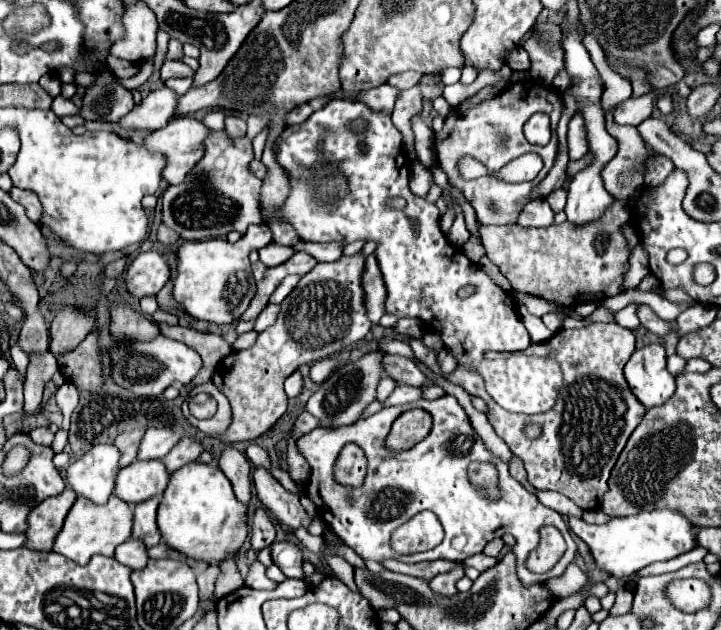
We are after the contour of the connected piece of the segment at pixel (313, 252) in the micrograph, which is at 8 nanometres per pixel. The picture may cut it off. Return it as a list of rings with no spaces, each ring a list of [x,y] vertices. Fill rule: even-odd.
[[[298,242],[294,246],[294,250],[302,250],[306,254],[310,254],[312,258],[316,258],[318,262],[332,262],[338,260],[342,256],[342,246],[338,244],[316,244],[316,242]]]

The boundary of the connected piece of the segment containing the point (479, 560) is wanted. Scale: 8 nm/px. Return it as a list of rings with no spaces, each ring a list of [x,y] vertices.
[[[476,554],[476,556],[470,556],[470,558],[466,558],[466,560],[464,560],[464,564],[466,564],[466,566],[476,568],[478,572],[484,572],[484,570],[492,568],[496,562],[498,562],[496,558],[490,558],[490,556],[486,556],[486,554]]]

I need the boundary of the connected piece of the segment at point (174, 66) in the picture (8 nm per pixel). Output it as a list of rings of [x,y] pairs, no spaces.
[[[164,60],[162,68],[160,68],[160,78],[166,82],[168,78],[188,78],[192,76],[194,70],[190,66],[186,66],[180,60]]]

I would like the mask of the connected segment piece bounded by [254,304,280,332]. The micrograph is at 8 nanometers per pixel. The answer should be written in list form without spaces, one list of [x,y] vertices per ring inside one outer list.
[[[268,304],[262,312],[260,312],[260,316],[258,316],[258,320],[256,320],[256,332],[262,332],[262,330],[266,330],[270,324],[274,324],[276,322],[276,318],[278,318],[278,312],[280,312],[280,306],[278,304]]]

